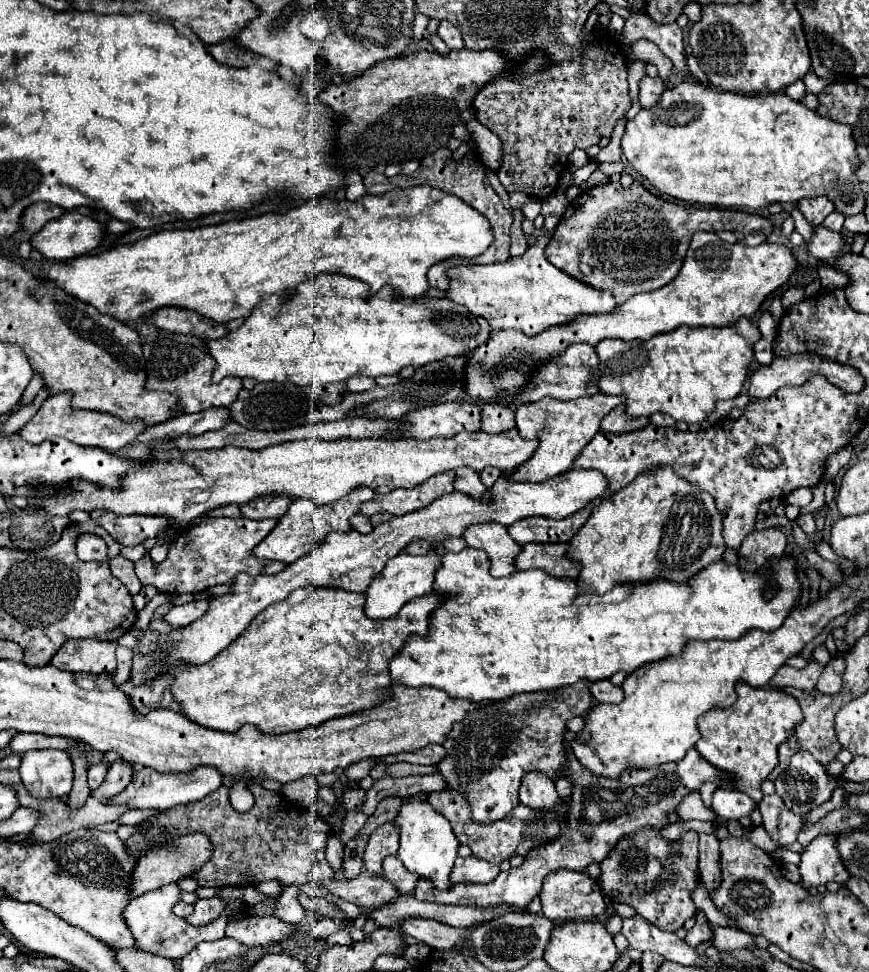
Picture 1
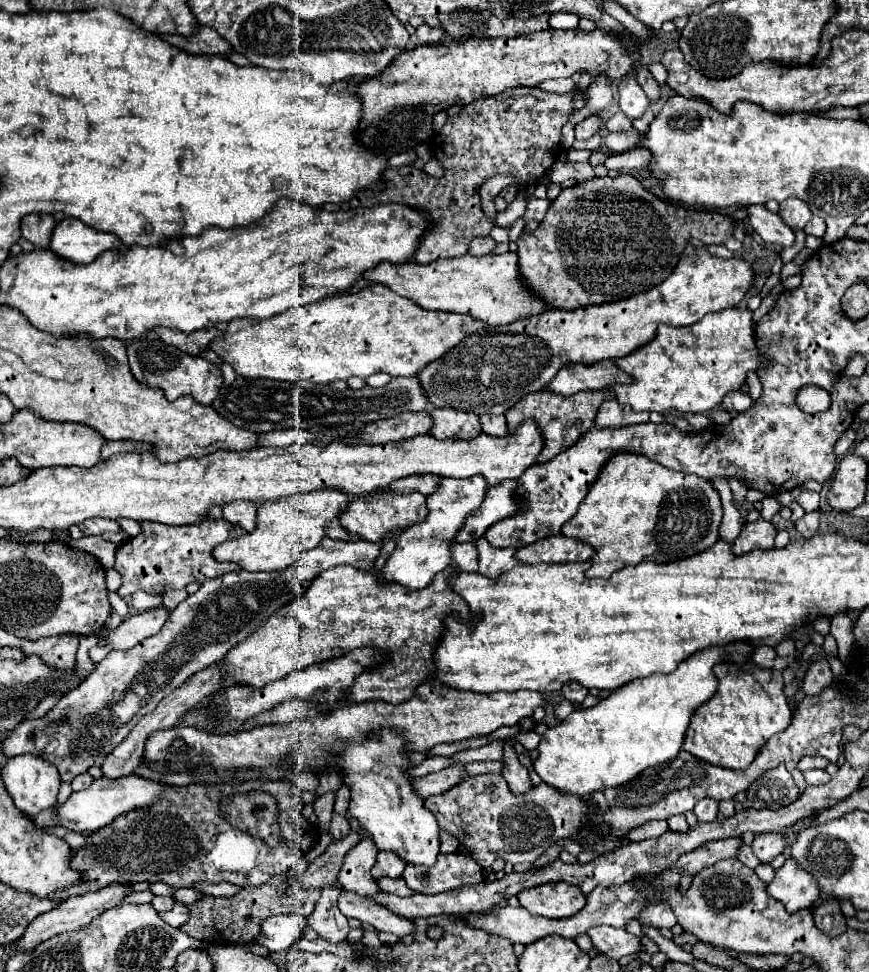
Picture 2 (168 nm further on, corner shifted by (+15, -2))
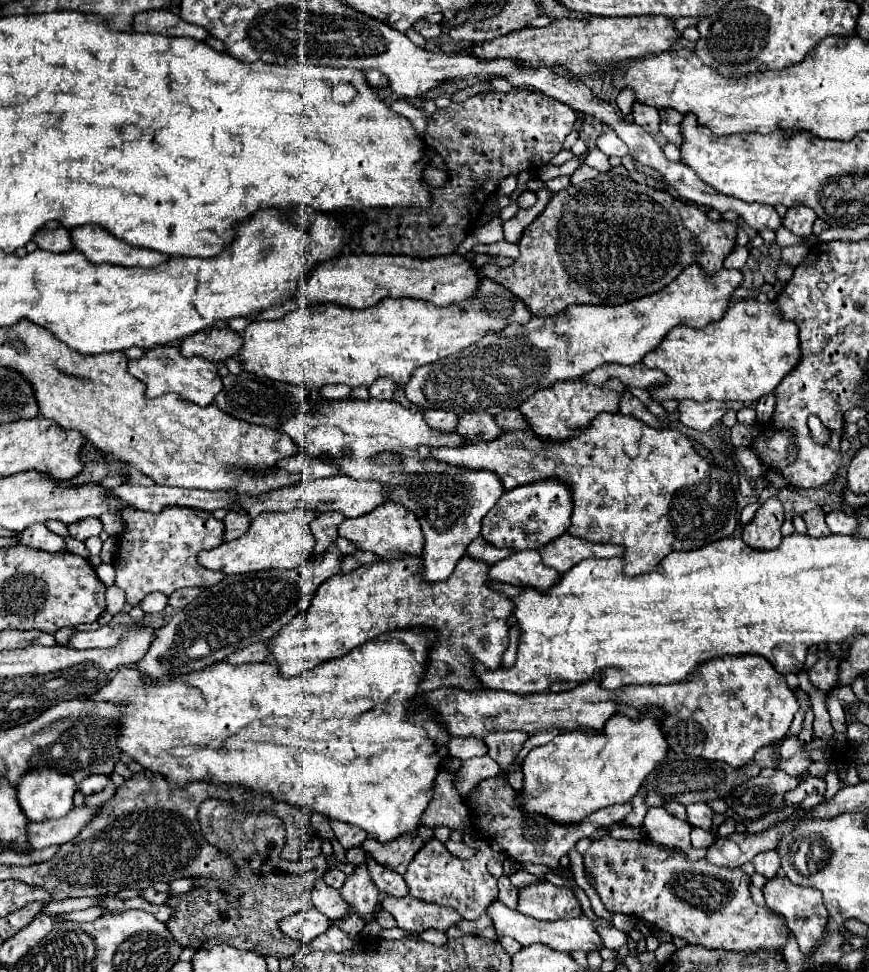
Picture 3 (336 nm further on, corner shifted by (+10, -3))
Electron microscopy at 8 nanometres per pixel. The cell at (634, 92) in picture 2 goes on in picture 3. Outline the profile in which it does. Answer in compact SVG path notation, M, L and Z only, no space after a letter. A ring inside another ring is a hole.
M634 103L632 121L636 125L640 125L644 131L648 131L650 135L658 135L660 115L658 115L658 111L654 107L648 107L648 105L642 105L642 103Z

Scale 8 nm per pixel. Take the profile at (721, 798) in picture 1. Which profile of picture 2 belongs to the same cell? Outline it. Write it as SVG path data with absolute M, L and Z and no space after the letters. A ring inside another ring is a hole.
M703 798L701 802L697 802L693 812L701 822L713 822L719 814L719 802L715 798Z

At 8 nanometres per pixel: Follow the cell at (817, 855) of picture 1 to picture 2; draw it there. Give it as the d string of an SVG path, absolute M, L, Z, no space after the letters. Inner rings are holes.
M787 858L785 864L777 870L773 882L767 884L767 892L775 900L783 902L789 912L811 908L819 898L817 880L807 870L801 870L793 858Z

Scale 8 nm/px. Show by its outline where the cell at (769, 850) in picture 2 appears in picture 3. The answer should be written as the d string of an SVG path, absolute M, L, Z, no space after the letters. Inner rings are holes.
M764 851L762 855L756 855L752 859L752 863L754 863L756 873L764 875L766 879L776 877L776 871L780 869L780 857L778 857L776 851Z

